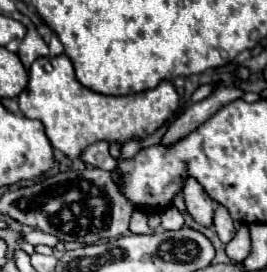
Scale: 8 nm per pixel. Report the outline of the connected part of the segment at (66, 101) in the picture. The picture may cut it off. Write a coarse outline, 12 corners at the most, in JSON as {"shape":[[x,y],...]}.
{"shape":[[61,54],[33,62],[19,94],[51,146],[153,134],[179,108],[169,80],[127,96],[79,84]]}

